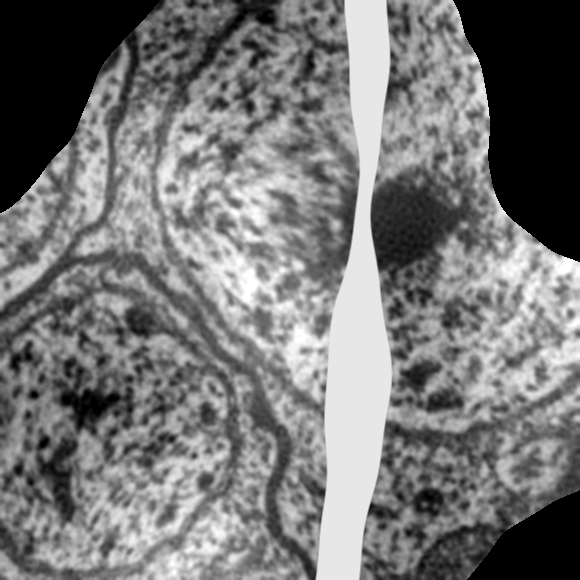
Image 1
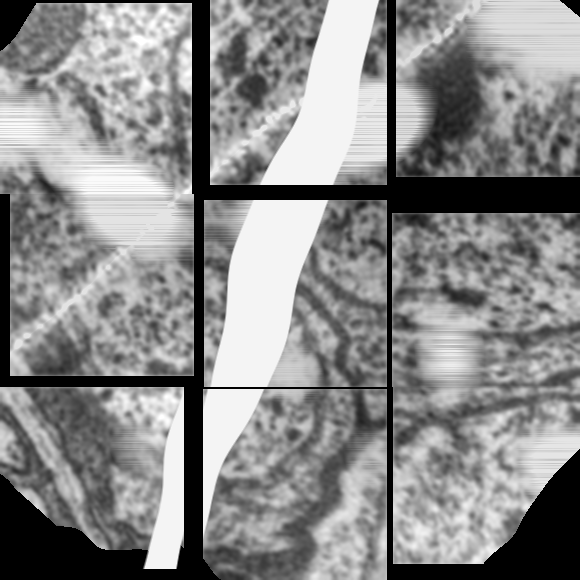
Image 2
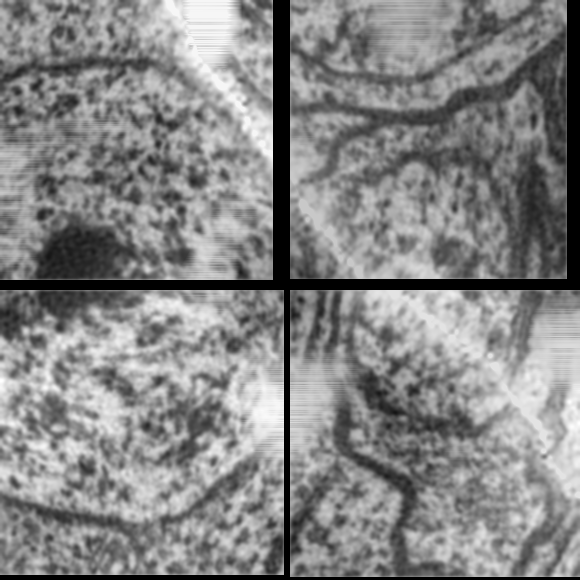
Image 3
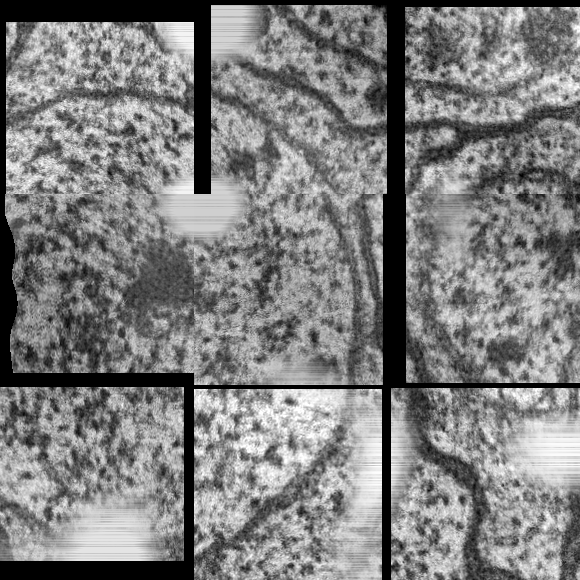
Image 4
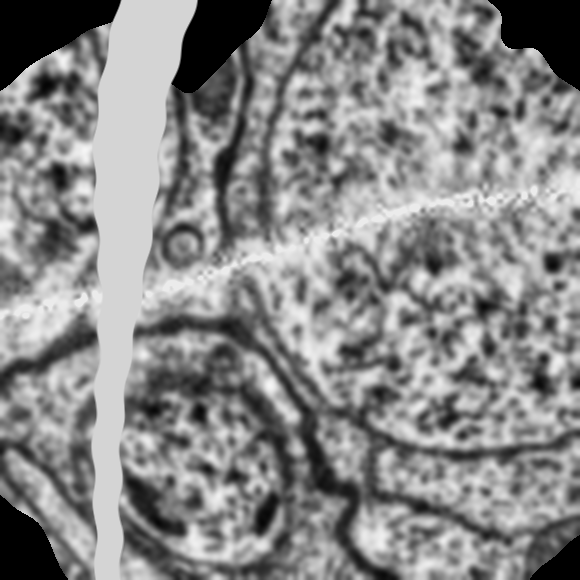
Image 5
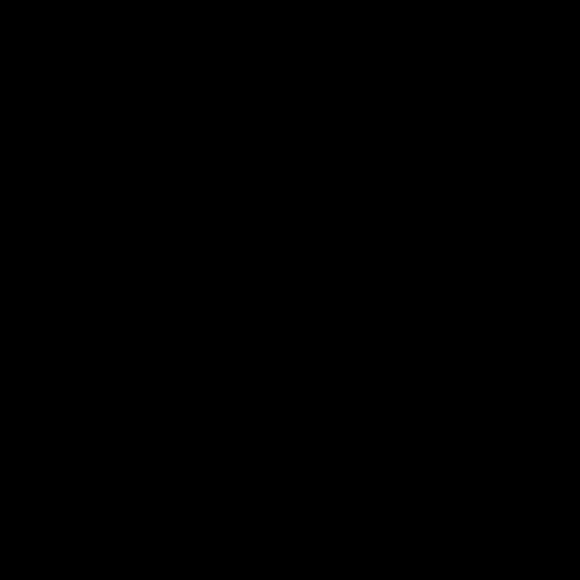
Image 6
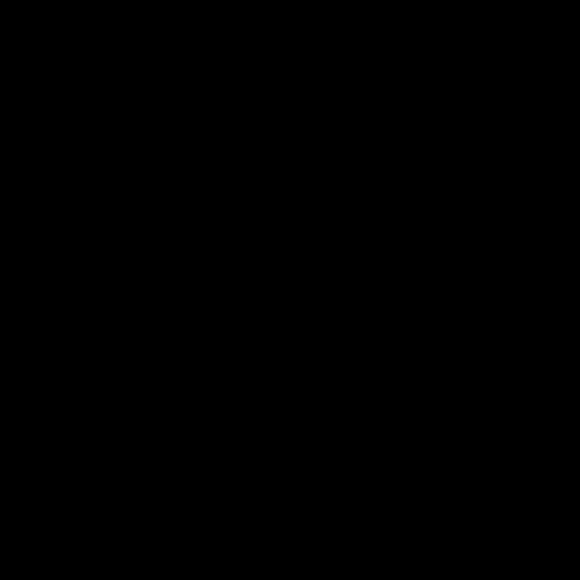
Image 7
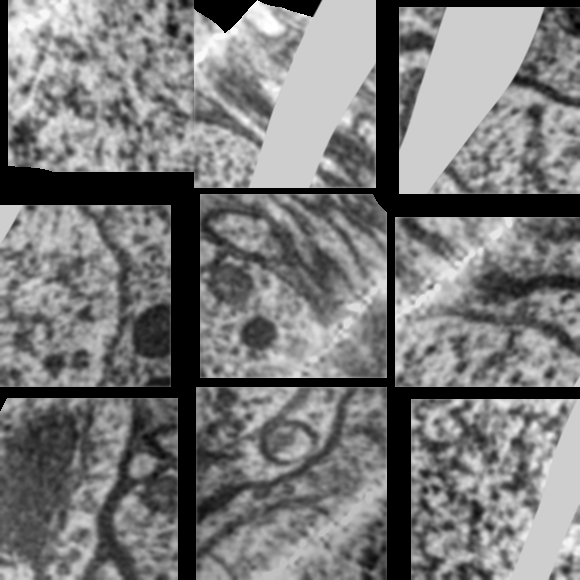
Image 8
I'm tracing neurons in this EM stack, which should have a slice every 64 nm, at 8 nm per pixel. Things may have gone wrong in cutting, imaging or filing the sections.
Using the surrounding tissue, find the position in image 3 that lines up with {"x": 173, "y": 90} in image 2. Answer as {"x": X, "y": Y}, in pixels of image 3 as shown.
{"x": 215, "y": 485}

